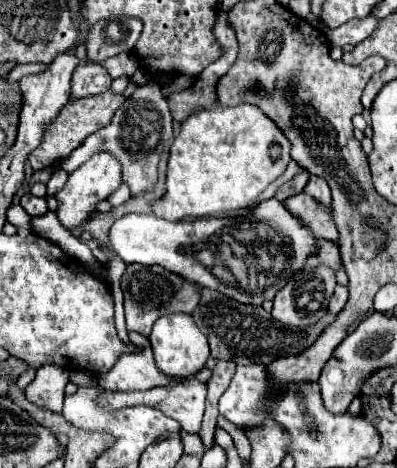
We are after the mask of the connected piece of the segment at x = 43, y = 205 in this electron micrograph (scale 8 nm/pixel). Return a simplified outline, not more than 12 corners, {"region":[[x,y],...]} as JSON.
{"region":[[23,194],[23,210],[29,216],[43,216],[47,212],[45,198]]}

